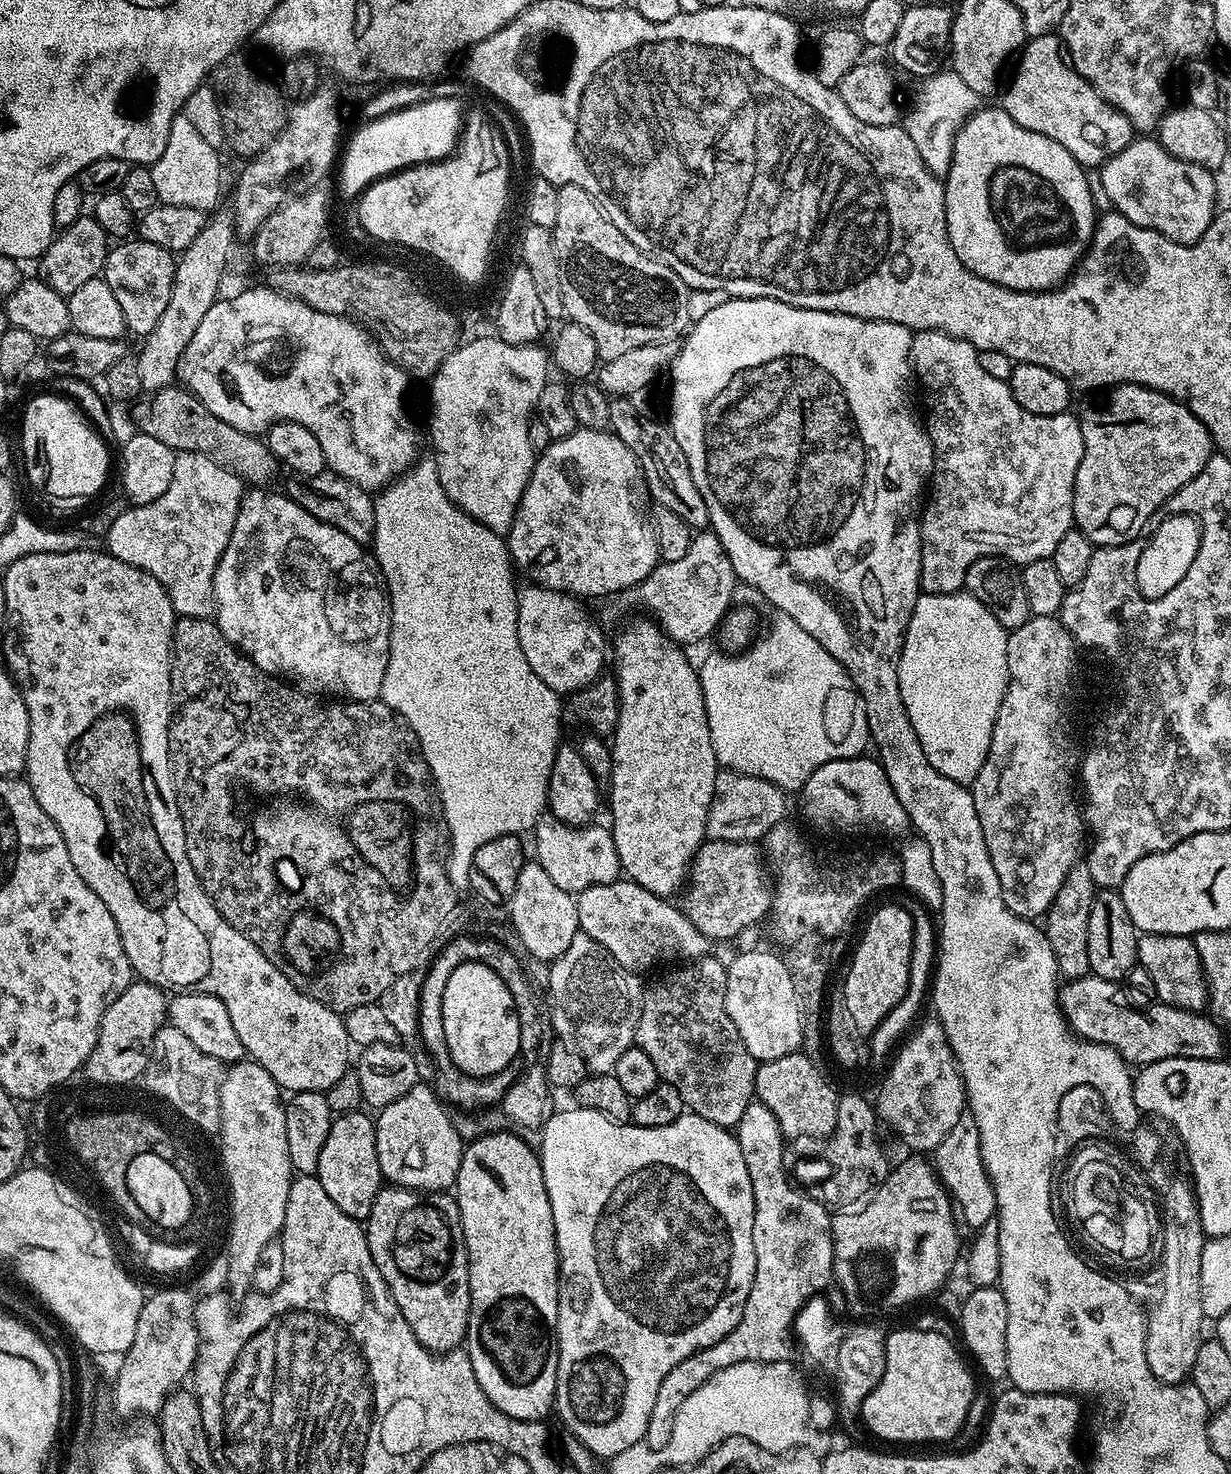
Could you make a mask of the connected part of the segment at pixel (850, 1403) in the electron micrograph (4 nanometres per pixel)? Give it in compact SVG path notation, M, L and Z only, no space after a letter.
M815 1296L812 1297L800 1308L798 1315L796 1315L795 1322L793 1324L792 1330L797 1342L797 1345L800 1347L802 1346L805 1354L816 1364L819 1368L832 1380L835 1388L836 1388L836 1406L837 1406L837 1419L839 1423L843 1424L844 1427L850 1428L852 1427L855 1422L859 1421L860 1415L860 1408L864 1404L864 1400L869 1396L870 1393L873 1392L874 1386L881 1381L882 1374L885 1373L885 1342L887 1340L887 1329L880 1328L874 1324L868 1324L872 1322L867 1322L864 1320L853 1320L854 1322L842 1322L840 1320L836 1320L834 1317L830 1316L830 1308L829 1306L822 1300L823 1297Z

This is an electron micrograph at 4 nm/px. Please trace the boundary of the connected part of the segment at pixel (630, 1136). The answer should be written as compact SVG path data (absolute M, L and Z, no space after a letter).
M571 1106L565 1112L560 1110L553 1111L552 1116L544 1124L543 1136L540 1137L538 1155L542 1174L546 1182L546 1194L550 1202L550 1210L554 1214L554 1234L556 1235L556 1258L560 1261L560 1289L558 1290L558 1326L556 1327L556 1349L558 1350L558 1374L556 1375L556 1402L554 1405L555 1415L560 1415L562 1423L568 1427L567 1431L573 1436L577 1436L589 1450L598 1458L611 1458L622 1454L622 1450L627 1448L635 1449L636 1443L639 1445L644 1439L650 1414L654 1410L654 1398L658 1398L658 1386L662 1386L662 1378L678 1366L690 1354L698 1350L706 1350L706 1346L714 1346L714 1342L722 1342L730 1330L738 1326L742 1318L742 1310L746 1306L746 1298L750 1294L750 1286L754 1282L754 1270L756 1269L756 1255L754 1254L754 1190L750 1186L750 1174L746 1170L746 1161L742 1159L742 1150L738 1146L735 1135L729 1129L719 1128L714 1122L706 1122L706 1118L685 1114L678 1117L670 1126L654 1126L653 1128L638 1128L629 1122L618 1124L616 1121L598 1114L594 1110L586 1110L579 1106Z

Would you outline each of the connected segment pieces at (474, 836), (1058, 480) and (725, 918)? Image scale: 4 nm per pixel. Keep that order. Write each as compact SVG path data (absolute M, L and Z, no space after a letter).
M421 459L412 465L402 476L397 476L387 488L375 497L374 503L374 534L372 544L380 575L384 577L384 586L388 589L388 597L392 603L392 629L390 630L390 654L386 666L386 678L382 678L380 699L386 706L396 711L406 723L412 727L412 733L420 744L420 752L432 773L434 787L438 793L440 809L444 812L444 821L448 827L448 877L457 890L469 887L468 875L472 869L472 859L486 842L494 842L494 838L531 833L536 823L545 815L548 802L550 774L554 766L556 751L562 747L560 728L562 729L562 700L551 684L542 682L534 670L530 670L530 662L526 662L526 654L522 654L522 646L518 646L518 595L517 577L514 575L512 555L508 553L505 537L501 533L482 526L470 514L466 514L442 490L442 482L438 478L435 459Z
M933 328L925 332L916 332L912 337L912 354L910 363L914 369L915 379L920 379L924 387L924 404L928 407L928 424L926 420L926 431L932 443L932 475L930 477L930 491L926 496L926 503L922 508L920 516L920 587L929 596L934 594L950 594L959 592L965 587L964 579L967 571L976 559L984 556L998 556L1011 562L1016 566L1023 566L1035 560L1049 559L1062 534L1066 534L1072 527L1074 521L1072 511L1074 510L1074 478L1078 474L1078 462L1082 462L1084 443L1082 442L1082 430L1079 419L1071 411L1053 416L1042 414L1030 414L1012 397L1012 391L1007 380L999 380L986 374L982 370L980 352L970 342L962 338L954 338L945 332L935 332Z
M705 839L688 870L682 910L709 942L732 940L769 915L773 895L765 857L755 843Z

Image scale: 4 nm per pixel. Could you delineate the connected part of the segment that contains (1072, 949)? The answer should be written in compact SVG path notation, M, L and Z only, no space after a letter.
M1078 862L1066 874L1062 886L1058 886L1058 894L1054 894L1054 902L1048 907L1043 917L1042 927L1050 942L1050 950L1054 950L1057 973L1065 981L1077 980L1089 975L1087 930L1089 929L1091 906L1094 904L1097 893L1096 883L1090 874L1090 866L1086 862Z

